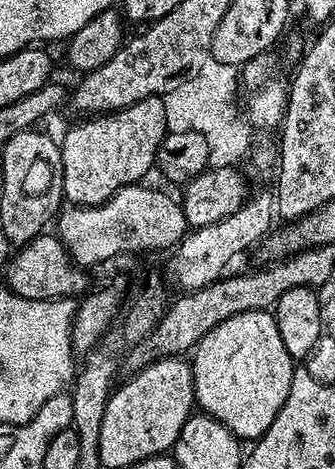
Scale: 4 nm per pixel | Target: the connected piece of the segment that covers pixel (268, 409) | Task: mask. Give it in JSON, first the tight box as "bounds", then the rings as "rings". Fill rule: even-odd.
{"bounds":[192,310,296,440],"rings":[[[253,310],[252,312],[240,312],[209,330],[192,351],[192,369],[194,372],[194,400],[197,409],[203,414],[211,414],[216,420],[220,420],[220,424],[227,426],[239,440],[247,440],[246,438],[257,440],[262,437],[264,432],[268,432],[272,420],[276,420],[280,408],[284,408],[284,400],[288,400],[288,388],[292,388],[296,360],[288,352],[288,348],[284,348],[284,340],[280,340],[280,328],[276,324],[273,313],[270,310]]]}

